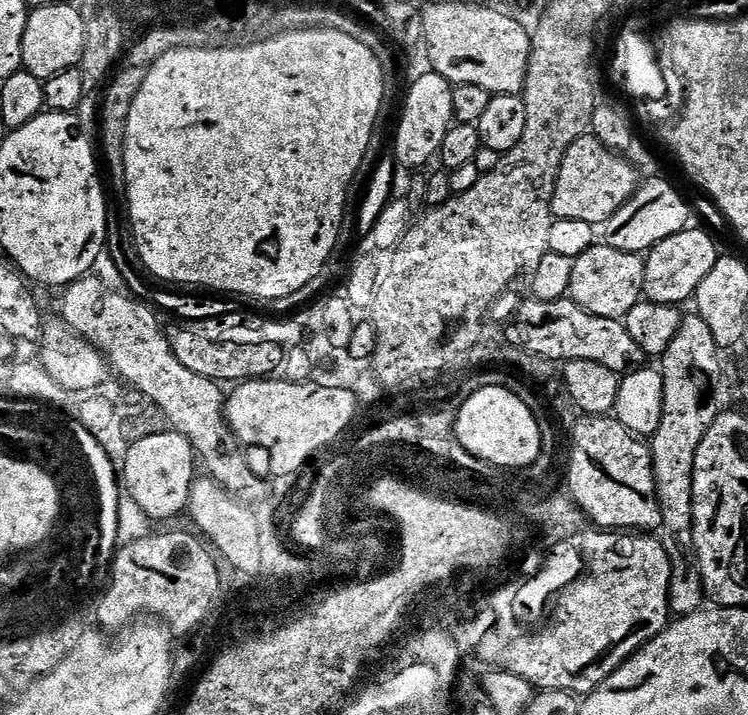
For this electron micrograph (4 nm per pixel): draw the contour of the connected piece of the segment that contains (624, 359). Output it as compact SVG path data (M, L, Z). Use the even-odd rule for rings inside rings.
M528 298L528 301L520 308L520 321L512 324L504 332L505 341L519 348L525 348L528 352L538 354L542 358L553 362L567 362L581 360L582 362L598 362L606 366L606 370L614 370L618 374L627 374L635 369L645 367L646 357L642 346L634 342L630 330L626 330L623 320L614 318L598 318L582 306L578 306L570 298L562 300L537 300Z

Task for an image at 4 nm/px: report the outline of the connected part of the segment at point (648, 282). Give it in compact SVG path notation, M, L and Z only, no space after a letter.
M689 226L678 234L670 234L666 242L658 242L643 257L644 261L644 295L643 299L655 304L674 304L684 306L684 303L695 297L698 286L710 270L714 270L714 262L718 259L716 244L708 232Z

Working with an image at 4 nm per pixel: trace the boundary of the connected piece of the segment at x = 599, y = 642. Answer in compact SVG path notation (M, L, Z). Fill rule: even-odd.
M590 528L576 540L584 559L583 573L559 592L554 612L552 616L549 615L546 626L541 625L534 630L534 634L526 634L511 644L502 658L501 667L530 682L533 689L558 689L585 696L593 692L610 673L620 668L637 649L668 626L672 567L663 541L652 534ZM568 652L578 654L568 660Z

